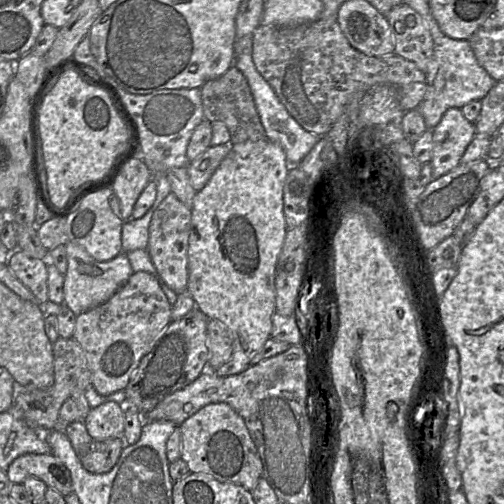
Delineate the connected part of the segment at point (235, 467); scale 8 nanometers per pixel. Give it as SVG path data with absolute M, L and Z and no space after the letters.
M210 403L187 418L180 426L181 459L191 473L205 473L220 482L240 485L251 491L262 475L263 465L243 418L227 403Z

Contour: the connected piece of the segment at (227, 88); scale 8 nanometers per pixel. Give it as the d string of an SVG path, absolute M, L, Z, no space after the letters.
M232 65L220 77L207 81L200 87L200 90L204 119L210 122L223 122L230 132L231 144L268 139L260 121L248 81L236 66Z

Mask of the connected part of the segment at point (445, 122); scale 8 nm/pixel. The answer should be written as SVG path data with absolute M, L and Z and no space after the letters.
M449 108L432 129L433 151L430 161L433 179L447 174L461 163L461 158L476 135L474 123L468 121L461 109Z

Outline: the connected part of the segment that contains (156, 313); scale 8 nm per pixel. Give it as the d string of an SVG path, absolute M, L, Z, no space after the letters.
M138 271L107 302L77 316L73 338L85 351L91 386L97 393L109 396L125 390L142 358L172 321L171 310L156 278Z

